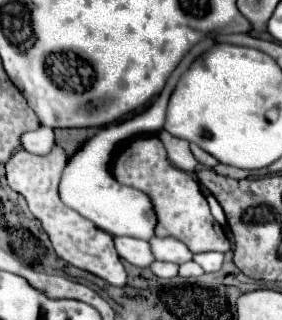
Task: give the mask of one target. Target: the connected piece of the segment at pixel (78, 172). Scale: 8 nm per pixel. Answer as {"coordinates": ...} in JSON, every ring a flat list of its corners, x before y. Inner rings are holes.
{"coordinates":[[171,78,165,84,163,92,153,100,153,104,147,110,143,110,141,114,137,114,125,122,101,128,91,140,85,142,85,146,73,158,69,158,69,162,63,170,63,178,59,184,61,200,69,208,77,210,81,216,91,220,97,228,109,232,111,236,131,236,131,238,143,238,143,240,151,240,155,236,157,218,155,218,155,208,151,206,151,200,141,190,115,182,109,166,111,166,113,150,119,142,135,138,135,136,161,132,161,128,165,124,167,102,169,102,169,96,173,90,175,90,175,80]]}

